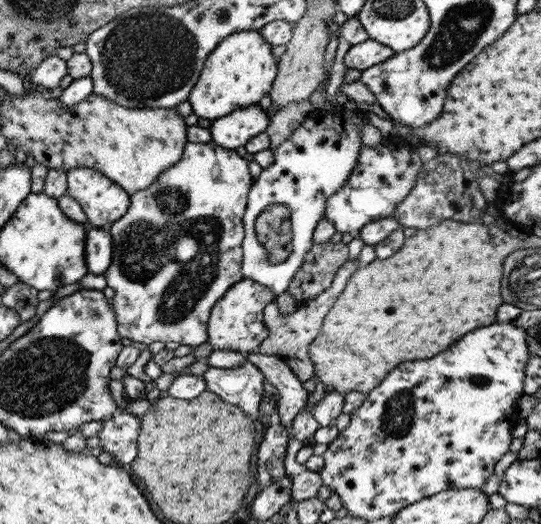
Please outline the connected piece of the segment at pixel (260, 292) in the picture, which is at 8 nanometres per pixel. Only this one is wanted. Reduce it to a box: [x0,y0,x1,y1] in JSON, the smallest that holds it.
[208,279,277,354]

